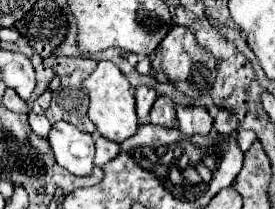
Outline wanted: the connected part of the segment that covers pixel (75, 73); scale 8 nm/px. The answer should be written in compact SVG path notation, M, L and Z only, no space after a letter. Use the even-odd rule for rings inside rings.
M56 56L54 58L54 74L60 78L60 88L52 92L50 108L46 110L46 118L56 124L58 120L66 120L80 130L94 134L96 126L88 118L88 94L84 88L84 78L96 68L96 60L90 58L68 58Z

